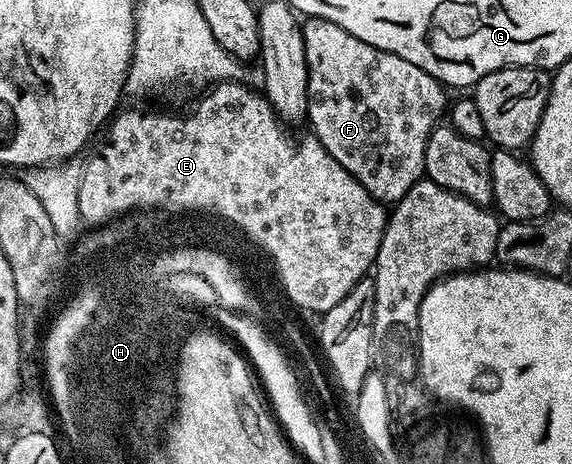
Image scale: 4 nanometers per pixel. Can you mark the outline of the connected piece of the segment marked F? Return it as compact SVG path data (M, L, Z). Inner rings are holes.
M307 17L301 26L309 69L307 123L310 130L328 153L358 183L365 185L373 198L384 205L398 203L415 183L424 178L425 145L449 107L444 84L425 73L425 69L417 69L417 65L405 61L405 57L377 49L353 37L353 33L341 29L341 25L333 25L333 21Z

